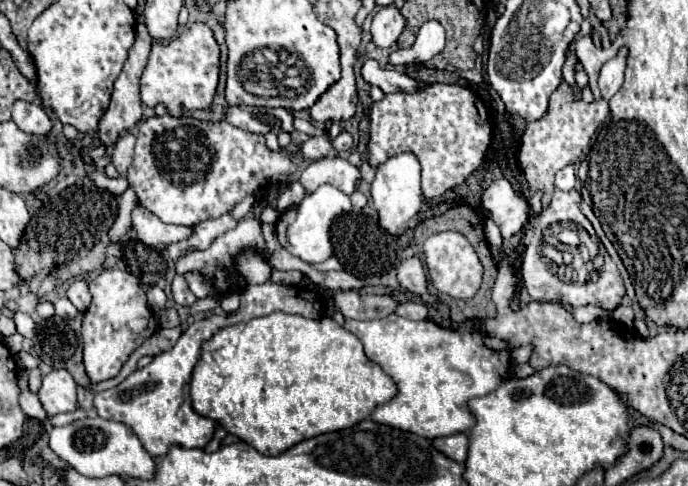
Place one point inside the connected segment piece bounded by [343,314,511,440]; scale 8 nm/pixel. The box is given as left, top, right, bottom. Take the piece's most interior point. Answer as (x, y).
(436, 369)

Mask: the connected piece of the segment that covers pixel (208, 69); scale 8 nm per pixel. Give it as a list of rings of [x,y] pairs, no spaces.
[[[195,22],[185,28],[169,44],[155,42],[149,54],[147,68],[141,76],[141,100],[149,108],[163,104],[169,116],[181,118],[191,110],[205,110],[211,106],[219,82],[219,44],[213,30],[205,22]]]

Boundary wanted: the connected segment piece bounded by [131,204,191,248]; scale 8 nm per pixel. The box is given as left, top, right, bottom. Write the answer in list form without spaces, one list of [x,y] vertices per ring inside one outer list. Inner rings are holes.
[[[141,204],[131,210],[131,230],[135,232],[137,240],[151,248],[169,246],[171,242],[179,242],[183,238],[189,238],[191,234],[191,228],[165,224]]]

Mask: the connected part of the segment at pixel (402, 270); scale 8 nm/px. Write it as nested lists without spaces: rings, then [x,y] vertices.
[[[413,256],[413,258],[409,258],[409,260],[399,264],[399,268],[397,268],[397,280],[399,280],[399,284],[405,290],[409,290],[415,296],[425,294],[427,286],[429,286],[427,272],[425,272],[425,268],[423,268],[423,264],[421,264],[421,260],[417,256]]]

